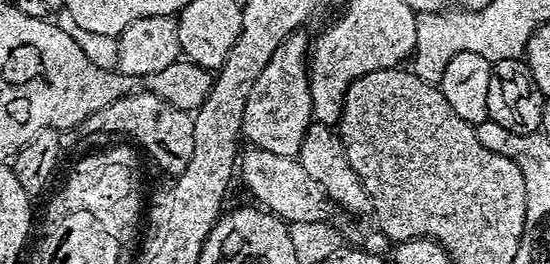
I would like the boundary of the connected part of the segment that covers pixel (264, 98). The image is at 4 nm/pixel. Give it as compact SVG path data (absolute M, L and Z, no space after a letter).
M304 33L292 34L267 60L267 68L259 72L259 80L251 88L247 96L245 119L241 125L241 133L250 138L252 145L258 150L273 152L275 156L297 158L305 133L313 117L313 101L309 87L309 64L307 61L307 42Z

